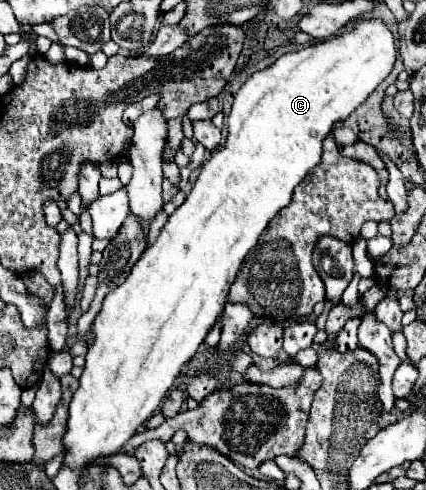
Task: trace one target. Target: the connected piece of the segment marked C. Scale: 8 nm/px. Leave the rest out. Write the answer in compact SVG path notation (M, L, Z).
M362 18L358 20L356 28L354 30L344 30L344 34L338 34L334 38L328 38L328 40L322 40L318 44L312 44L312 46L306 46L298 52L286 52L282 54L270 68L266 70L260 70L256 74L252 74L246 84L238 90L236 98L234 98L234 104L232 104L232 112L228 116L228 138L226 138L226 144L222 148L218 148L210 160L202 166L200 170L200 176L196 180L196 184L192 186L190 194L186 196L184 204L172 214L168 216L168 222L164 224L158 240L144 250L144 254L140 256L140 260L132 266L128 278L118 286L114 288L112 292L106 294L104 298L104 304L102 304L102 310L98 312L94 324L92 324L92 332L94 332L94 342L88 346L88 352L86 352L86 364L84 364L84 372L80 376L80 388L74 392L72 396L72 402L70 402L70 412L68 412L68 426L66 426L66 432L64 432L64 438L62 438L62 444L64 444L64 462L62 466L82 474L92 462L96 462L98 458L106 458L106 456L114 456L114 454L120 454L122 452L122 446L136 434L136 430L148 422L148 418L158 410L160 402L166 398L166 392L172 388L172 384L176 382L176 378L180 376L182 368L194 358L194 354L198 352L198 348L202 346L206 334L214 328L216 320L220 318L224 306L226 306L226 298L228 298L228 290L230 290L230 284L234 282L246 254L250 252L252 246L256 246L260 234L264 232L264 228L270 224L270 220L284 208L290 204L292 200L292 192L294 188L302 182L302 178L318 164L320 156L322 156L322 140L326 138L326 134L330 134L332 126L344 118L348 118L356 106L360 102L364 102L368 98L368 94L390 74L392 66L394 66L394 60L396 60L396 46L394 46L394 36L392 32L388 30L388 26L382 22L382 20L376 20L376 18Z

